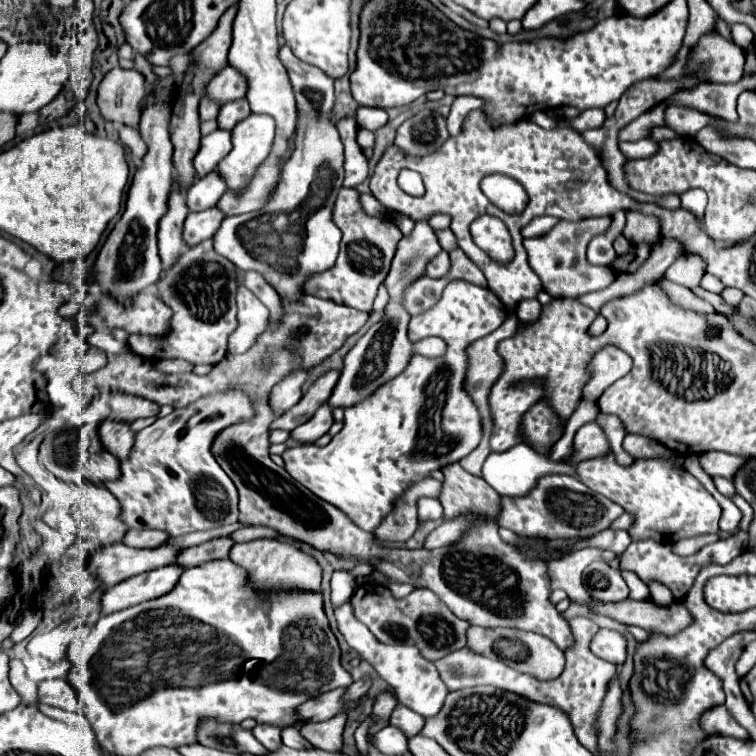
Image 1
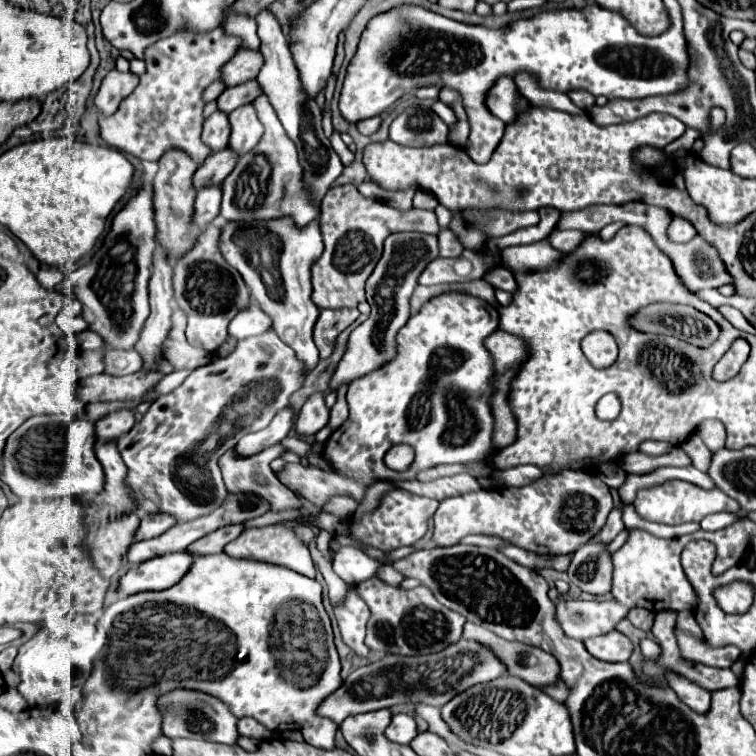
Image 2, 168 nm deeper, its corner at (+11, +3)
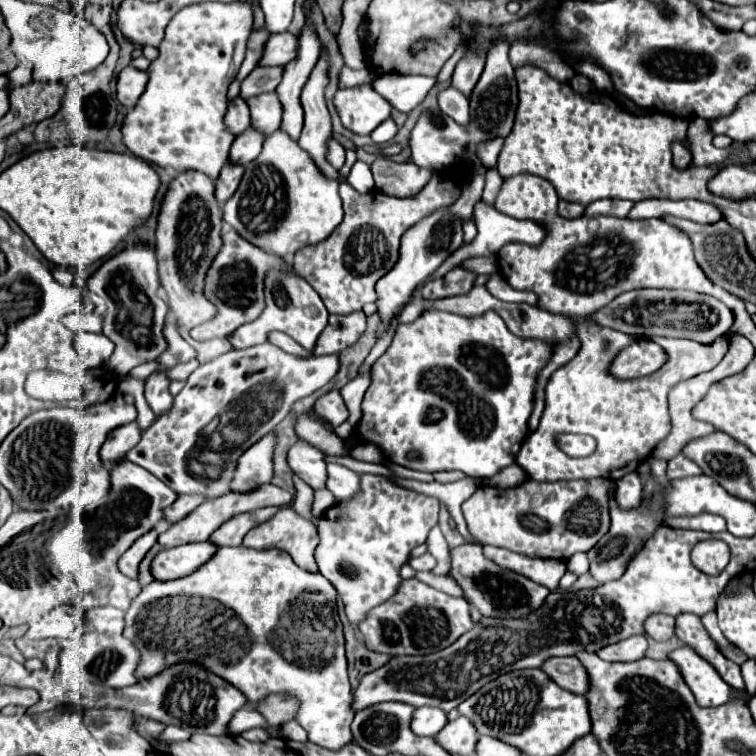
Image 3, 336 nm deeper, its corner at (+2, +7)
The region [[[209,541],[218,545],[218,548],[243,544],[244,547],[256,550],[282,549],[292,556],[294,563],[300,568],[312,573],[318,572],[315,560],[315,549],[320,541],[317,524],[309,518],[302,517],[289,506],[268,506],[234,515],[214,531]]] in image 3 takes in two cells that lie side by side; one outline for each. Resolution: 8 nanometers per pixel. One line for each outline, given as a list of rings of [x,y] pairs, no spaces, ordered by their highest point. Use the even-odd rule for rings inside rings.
[[[268,506],[234,515],[214,531],[209,541],[218,545],[218,548],[222,546],[236,547],[242,544],[244,536],[252,528],[268,521],[277,511],[279,511],[278,506]]]
[[[289,506],[279,507],[279,511],[268,519],[265,523],[261,523],[257,527],[252,528],[247,535],[244,536],[242,544],[244,547],[256,550],[265,549],[282,549],[292,556],[296,565],[305,571],[312,573],[318,572],[318,566],[315,560],[315,549],[319,545],[320,536],[317,531],[317,524],[310,521],[309,518],[299,515],[294,508]]]

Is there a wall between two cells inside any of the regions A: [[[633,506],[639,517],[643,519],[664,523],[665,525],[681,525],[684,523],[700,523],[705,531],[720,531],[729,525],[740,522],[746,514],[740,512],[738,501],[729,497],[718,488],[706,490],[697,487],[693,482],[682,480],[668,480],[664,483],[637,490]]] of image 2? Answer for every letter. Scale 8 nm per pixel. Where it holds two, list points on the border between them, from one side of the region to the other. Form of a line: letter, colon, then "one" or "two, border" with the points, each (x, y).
A: two, border (739, 512), (715, 512), (705, 516), (700, 522)

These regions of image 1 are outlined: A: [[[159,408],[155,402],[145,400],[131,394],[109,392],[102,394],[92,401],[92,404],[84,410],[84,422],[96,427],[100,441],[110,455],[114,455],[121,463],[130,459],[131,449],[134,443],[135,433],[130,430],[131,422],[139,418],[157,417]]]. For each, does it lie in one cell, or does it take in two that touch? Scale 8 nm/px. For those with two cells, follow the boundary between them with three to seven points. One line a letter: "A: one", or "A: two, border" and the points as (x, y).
A: two, border (129, 425), (125, 421), (106, 419), (95, 426)

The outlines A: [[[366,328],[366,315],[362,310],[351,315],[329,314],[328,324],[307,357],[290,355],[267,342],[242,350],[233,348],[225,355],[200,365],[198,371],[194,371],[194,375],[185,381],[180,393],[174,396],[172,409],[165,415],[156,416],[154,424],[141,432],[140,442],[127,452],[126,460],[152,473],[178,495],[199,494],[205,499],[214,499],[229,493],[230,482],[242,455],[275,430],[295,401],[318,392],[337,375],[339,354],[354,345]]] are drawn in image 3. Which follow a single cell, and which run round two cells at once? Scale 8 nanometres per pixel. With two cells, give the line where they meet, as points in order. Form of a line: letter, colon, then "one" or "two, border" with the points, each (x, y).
A: two, border (311, 354), (325, 354), (338, 354)

